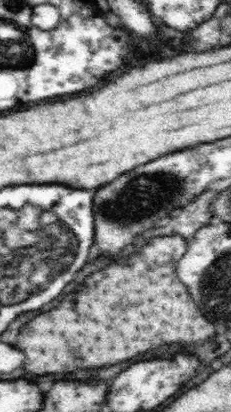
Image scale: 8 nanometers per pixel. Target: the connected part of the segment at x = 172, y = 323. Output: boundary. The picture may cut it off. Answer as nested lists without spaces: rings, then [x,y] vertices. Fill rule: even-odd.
[[[180,235],[172,237],[156,237],[148,245],[144,245],[138,255],[130,255],[122,263],[112,263],[102,271],[92,273],[86,279],[84,289],[78,293],[68,293],[60,305],[42,313],[28,321],[18,339],[16,347],[26,353],[24,369],[34,375],[46,373],[70,373],[76,369],[92,369],[92,367],[106,367],[116,365],[120,361],[132,359],[146,351],[158,349],[164,343],[202,343],[214,331],[206,317],[198,311],[194,299],[190,297],[188,289],[176,279],[176,263],[186,251],[186,241]],[[76,357],[82,357],[84,363],[74,363]]]

